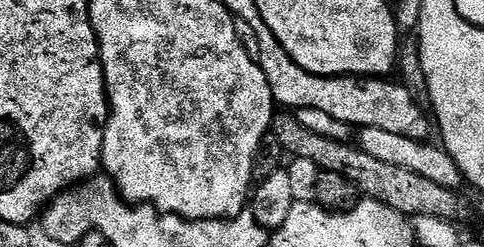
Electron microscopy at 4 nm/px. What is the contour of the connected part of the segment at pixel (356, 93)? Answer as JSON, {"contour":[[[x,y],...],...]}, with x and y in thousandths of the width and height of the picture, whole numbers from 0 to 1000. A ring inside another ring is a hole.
{"contour":[[[579,227],[572,231],[543,235],[539,263],[535,247],[535,279],[543,300],[554,364],[558,352],[566,401],[581,429],[597,441],[640,441],[643,453],[665,457],[667,470],[682,474],[684,486],[698,490],[705,506],[729,506],[727,518],[731,526],[781,522],[783,530],[802,530],[808,547],[833,547],[851,571],[888,567],[888,478],[884,470],[878,478],[870,462],[868,441],[862,433],[862,409],[853,397],[860,393],[855,364],[843,360],[833,336],[820,332],[818,344],[816,332],[804,328],[812,320],[748,320],[744,312],[667,312],[643,304],[634,287],[620,279],[616,263],[595,263]]]}

